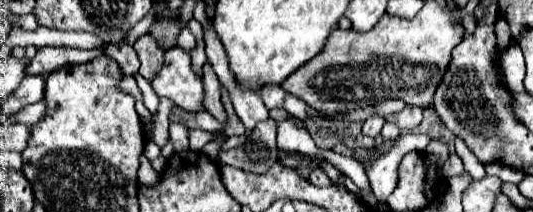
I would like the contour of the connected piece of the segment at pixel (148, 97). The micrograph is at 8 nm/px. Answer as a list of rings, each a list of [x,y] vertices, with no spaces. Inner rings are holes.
[[[137,72],[137,74],[133,74],[133,78],[137,80],[137,84],[139,84],[141,92],[143,92],[143,102],[145,102],[145,108],[151,112],[151,122],[155,122],[155,114],[157,114],[157,106],[159,106],[159,104],[155,104],[155,102],[157,102],[157,98],[155,98],[155,94],[153,94],[153,90],[151,90],[149,82],[147,82],[139,72]]]

